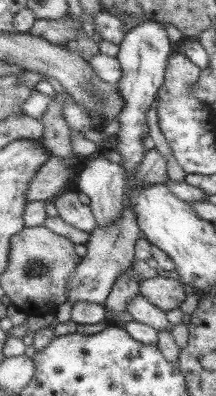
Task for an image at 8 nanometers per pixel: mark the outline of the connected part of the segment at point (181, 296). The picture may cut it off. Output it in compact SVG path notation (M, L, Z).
M161 275L141 280L139 293L164 312L180 308L188 295L186 286L180 280Z

